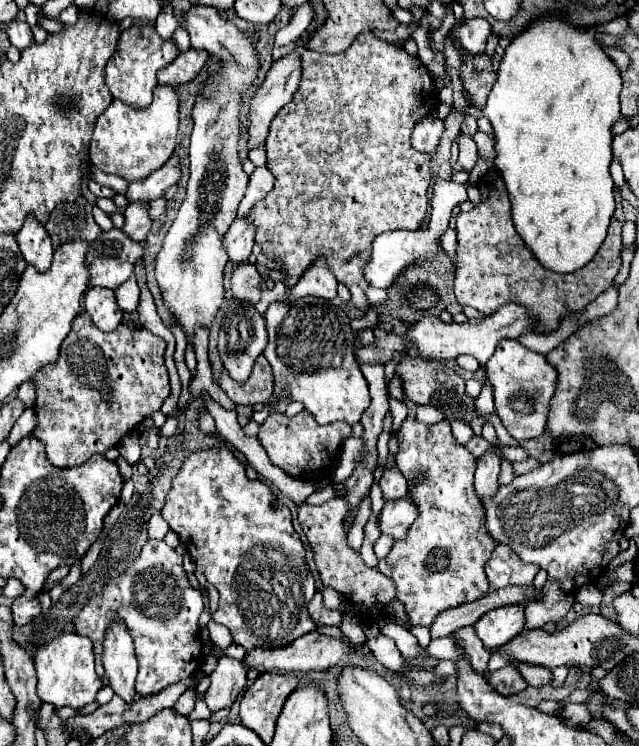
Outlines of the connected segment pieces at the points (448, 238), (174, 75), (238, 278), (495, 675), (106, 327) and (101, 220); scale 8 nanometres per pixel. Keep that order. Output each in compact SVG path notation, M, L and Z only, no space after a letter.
M447 228L447 232L441 236L441 244L443 244L443 250L449 254L451 260L455 260L455 248L457 248L457 238L455 238L455 230L453 228Z
M191 48L187 52L181 52L169 66L159 70L157 80L161 84L169 84L173 88L177 88L185 82L191 82L201 72L207 58L209 58L209 52L205 52L205 50Z
M243 264L237 266L233 270L231 276L231 288L233 288L233 296L243 300L243 302L251 302L257 304L261 298L261 288L265 286L265 280L257 274L255 266L251 264Z
M507 664L505 668L501 668L497 672L491 672L489 682L495 690L499 690L505 696L513 696L513 694L523 692L527 688L523 676L519 674L519 670L513 664Z
M89 288L85 292L85 310L93 318L93 324L103 332L115 330L123 318L115 292L109 288Z
M98 206L93 207L92 213L93 213L95 222L99 225L99 227L104 232L107 232L114 227L110 217L103 210L101 210Z

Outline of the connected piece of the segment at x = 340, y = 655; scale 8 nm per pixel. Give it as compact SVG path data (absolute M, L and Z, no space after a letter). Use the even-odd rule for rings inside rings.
M309 632L297 640L293 640L289 646L273 648L273 650L251 650L243 658L247 668L253 668L257 672L271 672L271 670L281 670L281 672L313 672L313 670L327 670L329 666L337 666L347 662L349 648L341 638L329 638L319 632Z

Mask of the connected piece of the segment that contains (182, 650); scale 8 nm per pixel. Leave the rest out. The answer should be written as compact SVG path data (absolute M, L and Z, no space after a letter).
M149 540L121 578L115 578L101 594L89 598L77 618L73 618L73 626L75 634L83 634L97 644L103 642L103 614L115 614L125 620L139 662L135 690L147 698L161 692L165 686L195 674L195 668L199 666L197 658L203 654L197 624L201 612L203 596L189 584L181 556L163 540Z

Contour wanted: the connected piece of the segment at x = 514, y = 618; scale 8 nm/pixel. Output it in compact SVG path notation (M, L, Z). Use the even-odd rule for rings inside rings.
M509 604L487 612L475 624L475 630L487 650L503 646L525 630L525 604Z

